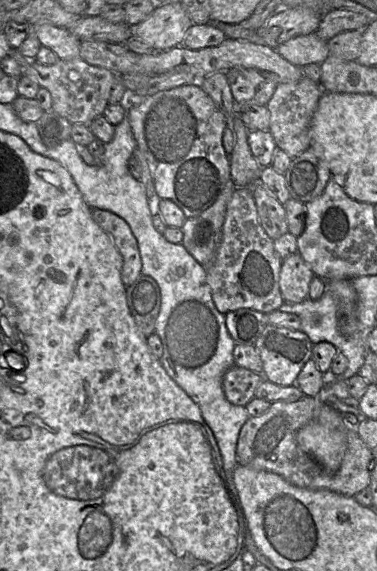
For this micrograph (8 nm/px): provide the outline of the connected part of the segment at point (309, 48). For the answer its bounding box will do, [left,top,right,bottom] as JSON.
[275,32,330,68]

